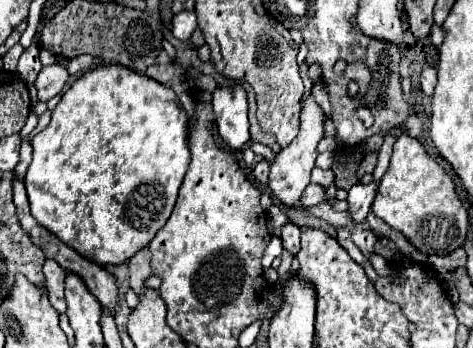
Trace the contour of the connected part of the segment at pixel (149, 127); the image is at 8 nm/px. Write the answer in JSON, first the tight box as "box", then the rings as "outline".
{"box":[24,64,190,266],"outline":[[[102,64],[102,66],[88,70],[62,94],[58,106],[52,110],[52,122],[30,140],[34,154],[32,154],[32,164],[26,172],[24,184],[26,184],[32,216],[38,220],[38,224],[42,224],[46,230],[56,234],[60,240],[64,240],[64,244],[68,244],[70,248],[74,248],[88,260],[94,260],[102,266],[128,262],[140,248],[144,248],[156,236],[156,232],[166,224],[166,220],[170,218],[170,214],[174,210],[178,190],[182,186],[182,180],[184,180],[188,164],[190,164],[188,132],[190,132],[188,114],[184,112],[184,108],[180,108],[180,102],[176,100],[176,94],[170,86],[164,86],[164,84],[148,78],[146,74],[140,74],[140,72],[120,66],[120,64]]]}

